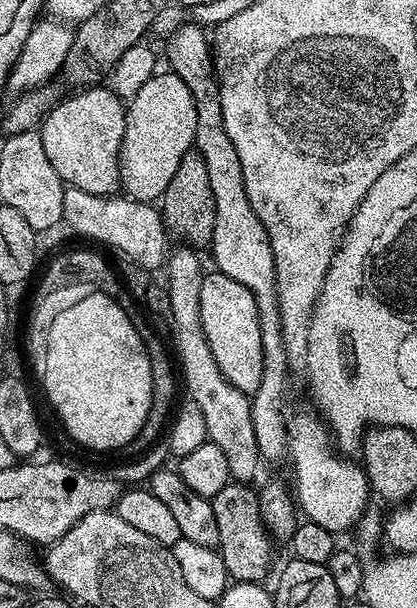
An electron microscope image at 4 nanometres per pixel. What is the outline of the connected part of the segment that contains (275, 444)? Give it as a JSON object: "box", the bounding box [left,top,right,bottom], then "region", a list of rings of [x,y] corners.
{"box":[166,21,373,533],"region":[[[187,21],[178,27],[172,35],[166,40],[167,43],[167,63],[166,66],[177,77],[181,77],[181,81],[185,81],[185,85],[189,85],[189,93],[193,93],[193,101],[197,105],[197,133],[195,134],[194,150],[201,153],[201,157],[205,157],[205,169],[209,173],[209,189],[213,189],[213,205],[215,206],[215,224],[213,225],[213,237],[209,244],[209,252],[215,258],[214,266],[229,277],[233,277],[233,281],[241,281],[241,285],[245,285],[245,289],[249,289],[249,293],[253,293],[253,297],[257,301],[257,309],[259,310],[259,324],[261,325],[261,349],[263,350],[263,372],[261,373],[261,385],[257,385],[255,394],[251,396],[251,412],[253,413],[253,427],[256,429],[257,445],[262,458],[268,463],[288,463],[291,466],[291,479],[295,482],[293,486],[293,498],[297,504],[298,510],[303,511],[305,519],[309,522],[316,522],[322,528],[334,533],[347,531],[356,526],[359,520],[363,518],[368,510],[367,498],[372,498],[373,492],[371,484],[367,482],[366,470],[358,462],[355,463],[354,458],[340,457],[337,454],[337,448],[333,442],[333,436],[324,420],[318,414],[298,415],[295,407],[291,404],[291,391],[287,388],[287,379],[289,380],[289,372],[287,370],[287,358],[285,357],[285,345],[281,337],[281,317],[279,316],[279,294],[277,293],[277,273],[275,272],[275,262],[273,261],[273,249],[269,245],[269,237],[265,233],[265,225],[261,225],[261,221],[257,217],[257,213],[253,213],[253,205],[249,205],[249,197],[245,193],[245,181],[241,173],[241,157],[237,157],[237,149],[233,149],[233,141],[229,141],[229,133],[225,133],[225,117],[221,117],[221,93],[219,92],[219,82],[215,76],[215,61],[212,52],[209,50],[209,35],[204,28],[196,27],[194,23]]]}

